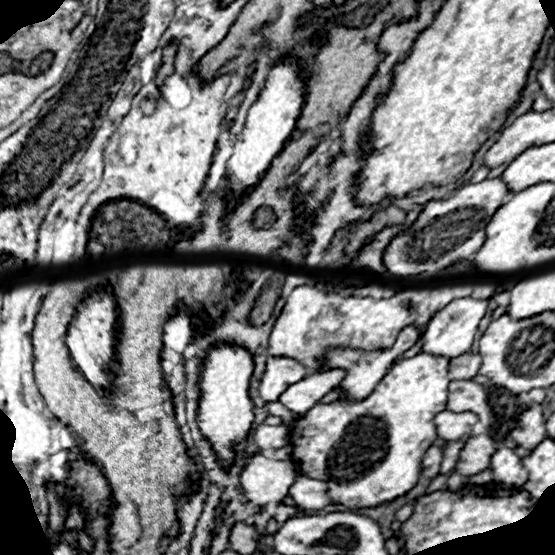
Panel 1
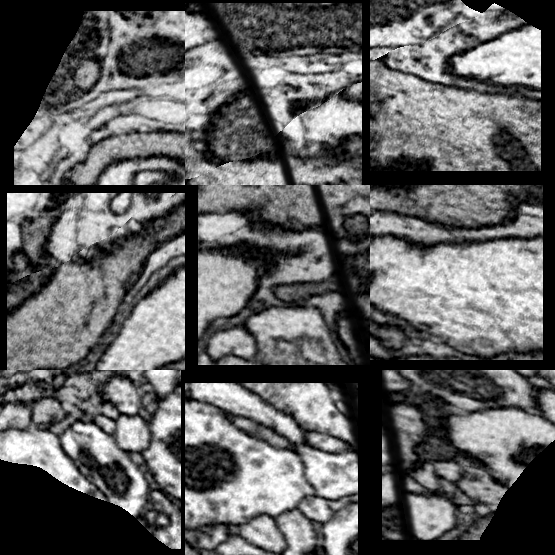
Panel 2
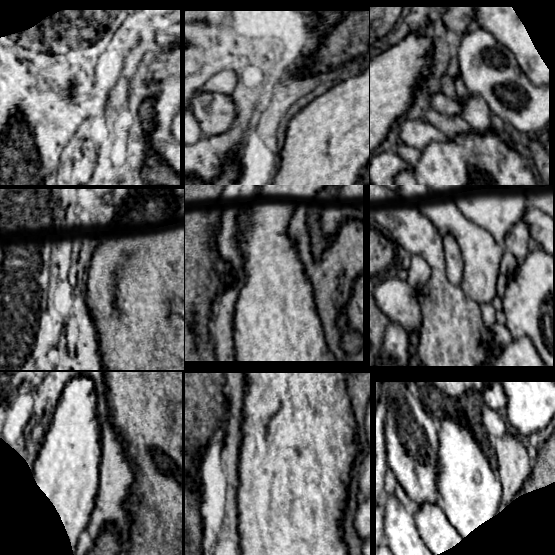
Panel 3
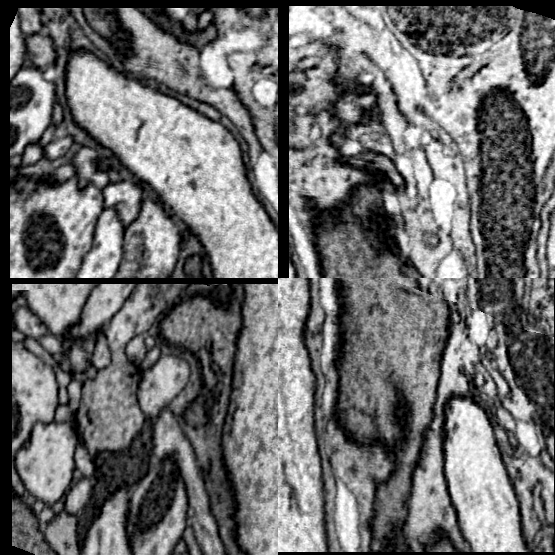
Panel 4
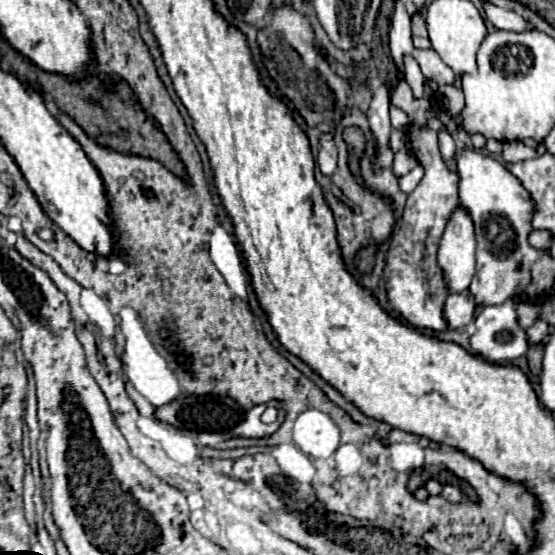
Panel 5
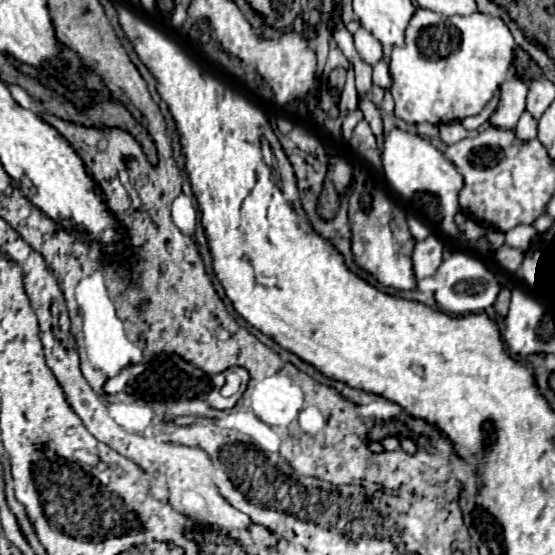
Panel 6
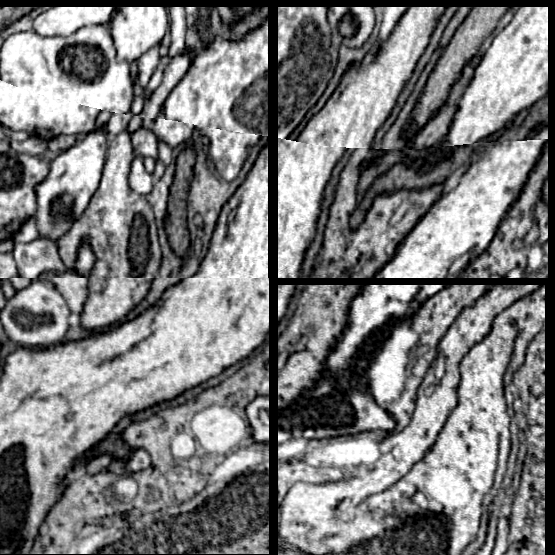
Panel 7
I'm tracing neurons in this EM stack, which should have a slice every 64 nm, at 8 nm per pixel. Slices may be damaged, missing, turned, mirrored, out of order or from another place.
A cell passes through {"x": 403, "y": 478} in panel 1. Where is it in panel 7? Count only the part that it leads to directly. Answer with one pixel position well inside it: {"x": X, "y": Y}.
{"x": 73, "y": 176}

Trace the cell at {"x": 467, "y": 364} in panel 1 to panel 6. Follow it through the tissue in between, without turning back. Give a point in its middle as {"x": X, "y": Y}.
{"x": 509, "y": 182}

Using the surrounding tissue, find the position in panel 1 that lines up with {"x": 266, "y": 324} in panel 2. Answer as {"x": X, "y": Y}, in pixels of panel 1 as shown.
{"x": 284, "y": 347}

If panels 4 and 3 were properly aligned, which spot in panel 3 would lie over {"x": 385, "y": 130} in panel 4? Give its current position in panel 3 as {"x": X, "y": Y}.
{"x": 133, "y": 125}

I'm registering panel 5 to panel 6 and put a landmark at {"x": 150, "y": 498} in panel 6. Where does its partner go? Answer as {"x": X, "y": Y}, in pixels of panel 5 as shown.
{"x": 191, "y": 526}

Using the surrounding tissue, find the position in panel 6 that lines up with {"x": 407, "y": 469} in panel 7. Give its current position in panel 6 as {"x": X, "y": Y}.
{"x": 87, "y": 430}

